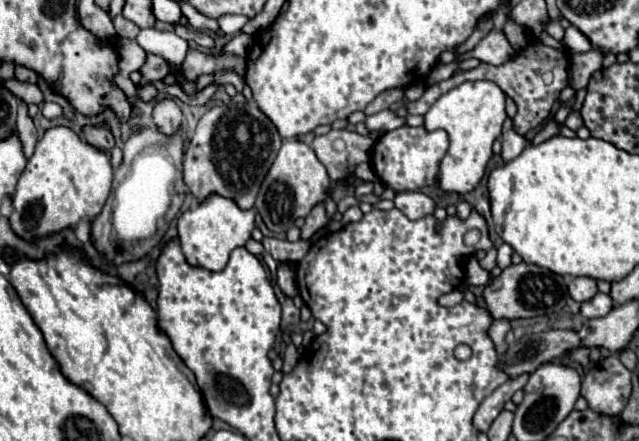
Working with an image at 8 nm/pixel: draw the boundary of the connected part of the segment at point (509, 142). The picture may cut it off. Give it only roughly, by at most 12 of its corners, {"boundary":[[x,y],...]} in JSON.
{"boundary":[[512,120],[502,130],[502,160],[522,154],[526,138],[512,130]]}

